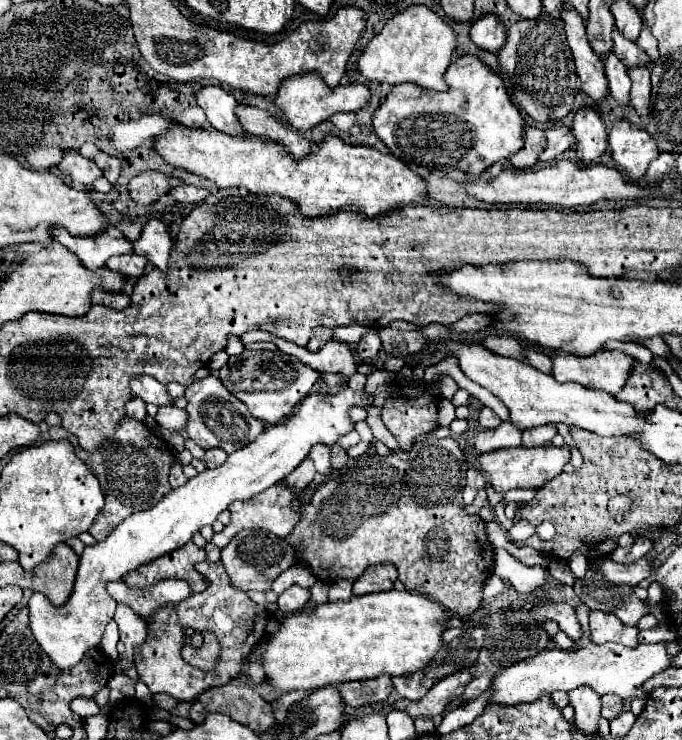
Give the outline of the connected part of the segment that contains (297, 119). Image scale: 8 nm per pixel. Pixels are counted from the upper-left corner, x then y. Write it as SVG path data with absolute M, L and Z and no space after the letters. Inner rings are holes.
M304 74L304 76L286 78L280 84L280 90L278 90L278 96L276 96L274 104L278 106L282 116L290 122L292 128L296 128L298 132L306 132L312 126L328 120L332 114L356 112L356 110L364 108L368 100L370 100L370 90L366 86L362 86L362 84L348 84L348 86L328 88L320 76Z

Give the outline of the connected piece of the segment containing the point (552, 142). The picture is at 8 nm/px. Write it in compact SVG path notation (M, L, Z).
M556 126L546 130L546 148L540 154L538 162L554 162L562 152L566 152L574 144L574 136L570 128Z

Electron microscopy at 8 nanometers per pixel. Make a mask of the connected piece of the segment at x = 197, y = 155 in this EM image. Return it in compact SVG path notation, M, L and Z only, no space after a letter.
M174 124L166 134L156 138L154 150L170 166L208 178L220 188L244 186L250 194L278 194L300 206L306 218L328 216L338 210L362 212L374 218L428 200L426 182L400 158L368 146L346 144L336 136L328 136L322 144L314 146L312 154L306 158L292 160L290 154L272 140L250 136L236 138L218 130L188 132Z

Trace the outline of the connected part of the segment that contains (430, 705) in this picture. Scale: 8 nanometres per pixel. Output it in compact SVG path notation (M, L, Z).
M460 670L454 672L446 678L442 678L440 682L436 682L428 694L424 698L420 698L418 702L410 702L410 700L398 700L392 704L392 708L396 710L404 710L406 714L410 714L412 718L416 716L426 716L426 718L434 718L436 714L442 714L444 708L458 696L462 696L466 684L472 680L472 674L468 670Z

